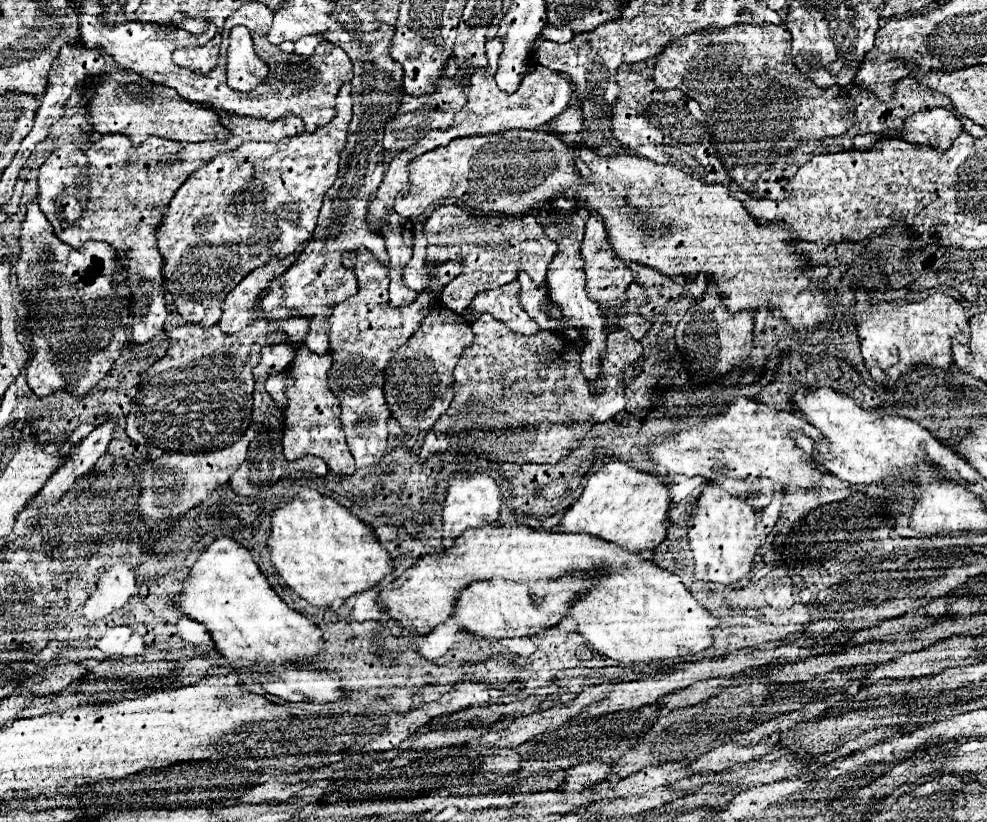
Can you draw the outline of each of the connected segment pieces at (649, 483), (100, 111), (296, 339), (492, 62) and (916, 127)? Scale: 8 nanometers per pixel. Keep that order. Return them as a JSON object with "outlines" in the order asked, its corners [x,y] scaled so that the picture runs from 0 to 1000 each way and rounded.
{"outlines":[[[[618,561],[596,580],[590,602],[573,619],[565,646],[596,648],[640,670],[663,670],[675,653],[679,612],[677,592],[667,580],[648,575],[632,561]]],[[[124,82],[91,96],[91,101],[85,103],[83,116],[85,113],[91,113],[87,130],[91,137],[91,150],[99,162],[122,162],[128,164],[134,174],[144,174],[152,164],[186,174],[201,174],[211,169],[227,172],[233,167],[233,159],[221,147],[219,135],[207,133],[201,125],[190,125],[176,108],[154,101]]],[[[294,383],[290,391],[286,391],[284,400],[292,405],[296,417],[304,417],[304,412],[312,408],[312,388],[308,388],[308,383]]],[[[498,47],[491,55],[492,68],[494,72],[494,82],[497,80],[499,85],[499,95],[505,82],[505,71],[510,60],[510,52],[507,52],[507,47]]],[[[948,130],[936,137],[922,140],[912,159],[900,159],[900,164],[896,167],[910,167],[924,176],[940,176],[948,179],[950,184],[958,184],[973,162],[975,152],[967,142],[967,137],[956,130]]]]}

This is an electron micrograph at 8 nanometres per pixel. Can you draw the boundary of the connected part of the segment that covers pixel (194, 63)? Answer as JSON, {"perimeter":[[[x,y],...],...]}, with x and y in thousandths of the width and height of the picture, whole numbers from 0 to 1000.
{"perimeter":[[[223,40],[207,57],[186,57],[186,60],[178,60],[182,64],[182,72],[180,72],[180,82],[186,82],[186,84],[193,84],[197,89],[203,89],[203,91],[211,91],[215,84],[219,84],[221,79],[221,69],[223,69]]]}

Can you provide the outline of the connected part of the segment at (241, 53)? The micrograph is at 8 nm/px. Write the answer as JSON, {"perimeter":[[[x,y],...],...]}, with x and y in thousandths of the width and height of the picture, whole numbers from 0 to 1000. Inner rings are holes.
{"perimeter":[[[249,33],[233,38],[231,55],[231,103],[239,111],[257,111],[272,91],[272,82],[257,64],[255,45]]]}

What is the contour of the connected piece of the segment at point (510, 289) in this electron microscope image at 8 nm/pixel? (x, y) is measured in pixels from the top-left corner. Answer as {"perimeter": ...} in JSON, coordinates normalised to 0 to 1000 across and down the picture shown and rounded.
{"perimeter":[[[521,339],[515,347],[509,347],[498,354],[484,356],[476,369],[476,381],[480,386],[496,381],[501,388],[513,393],[517,403],[527,408],[543,408],[547,403],[545,393],[531,378],[527,371],[527,344]]]}

